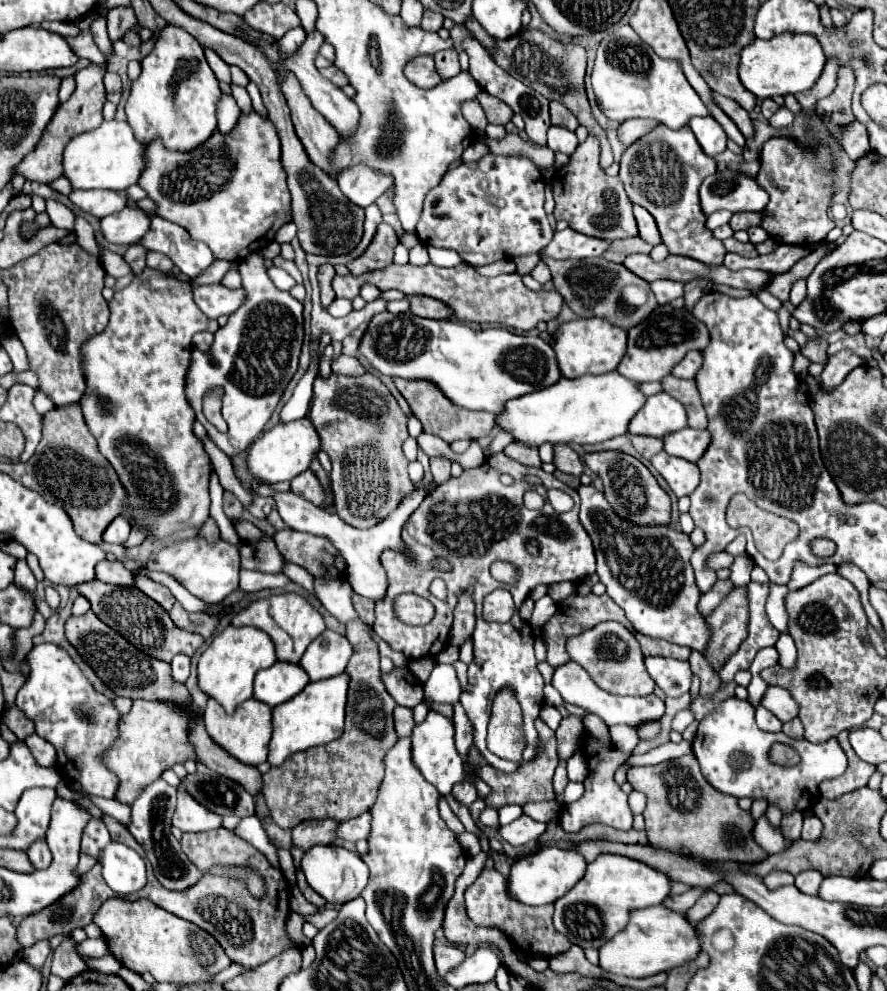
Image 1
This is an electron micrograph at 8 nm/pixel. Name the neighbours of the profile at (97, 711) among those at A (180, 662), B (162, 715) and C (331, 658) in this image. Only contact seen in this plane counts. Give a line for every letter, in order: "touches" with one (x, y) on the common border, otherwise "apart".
A: apart
B: touches (118, 777)
C: apart

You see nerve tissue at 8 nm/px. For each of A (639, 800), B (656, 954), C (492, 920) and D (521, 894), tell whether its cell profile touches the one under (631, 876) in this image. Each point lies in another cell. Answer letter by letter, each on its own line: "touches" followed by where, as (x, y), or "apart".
A: apart
B: touches (628, 922)
C: touches (556, 929)
D: touches (574, 884)

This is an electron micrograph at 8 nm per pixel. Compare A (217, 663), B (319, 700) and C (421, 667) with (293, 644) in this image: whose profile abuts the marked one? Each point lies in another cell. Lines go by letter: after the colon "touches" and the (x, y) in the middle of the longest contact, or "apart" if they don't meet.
A: touches (262, 631)
B: apart
C: apart

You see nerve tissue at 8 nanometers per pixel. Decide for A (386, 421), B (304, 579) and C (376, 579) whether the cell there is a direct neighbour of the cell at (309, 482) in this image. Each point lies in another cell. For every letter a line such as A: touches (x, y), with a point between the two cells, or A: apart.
A: touches (333, 497)
B: apart
C: touches (308, 500)

